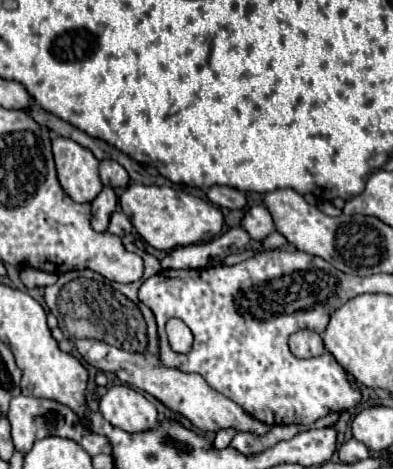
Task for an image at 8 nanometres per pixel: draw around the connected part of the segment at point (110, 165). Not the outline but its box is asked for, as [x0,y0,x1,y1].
[100,160,128,188]

